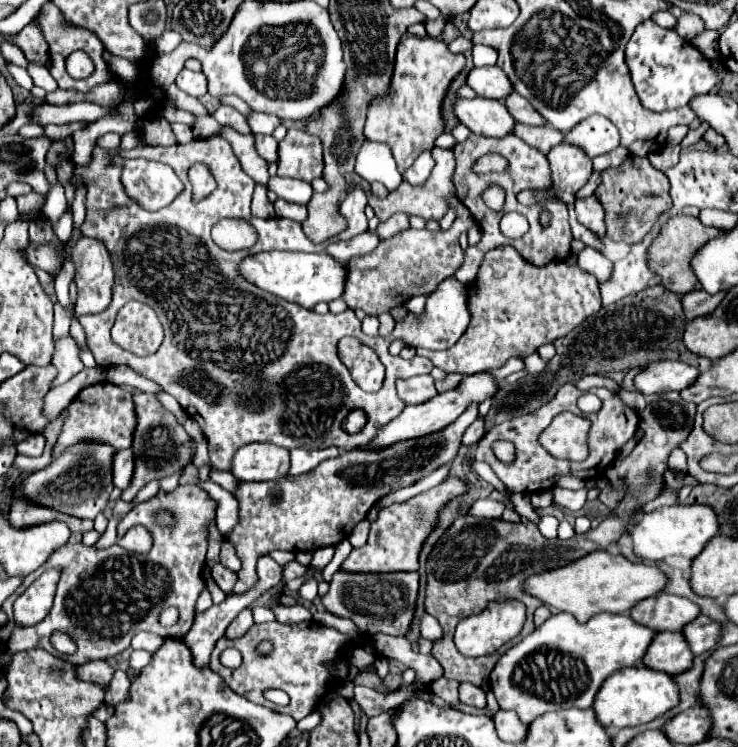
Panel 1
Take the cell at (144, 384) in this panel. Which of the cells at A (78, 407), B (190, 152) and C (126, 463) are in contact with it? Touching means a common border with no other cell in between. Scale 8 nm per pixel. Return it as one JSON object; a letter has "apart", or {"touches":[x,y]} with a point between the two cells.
{"A":{"touches":[116,384]},"B":{"touches":[138,374]},"C":"apart"}

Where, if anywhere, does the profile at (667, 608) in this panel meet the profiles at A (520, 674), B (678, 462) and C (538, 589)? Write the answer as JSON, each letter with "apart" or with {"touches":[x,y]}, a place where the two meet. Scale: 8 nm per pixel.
{"A":{"touches":[641,624]},"B":"apart","C":{"touches":[642,600]}}

